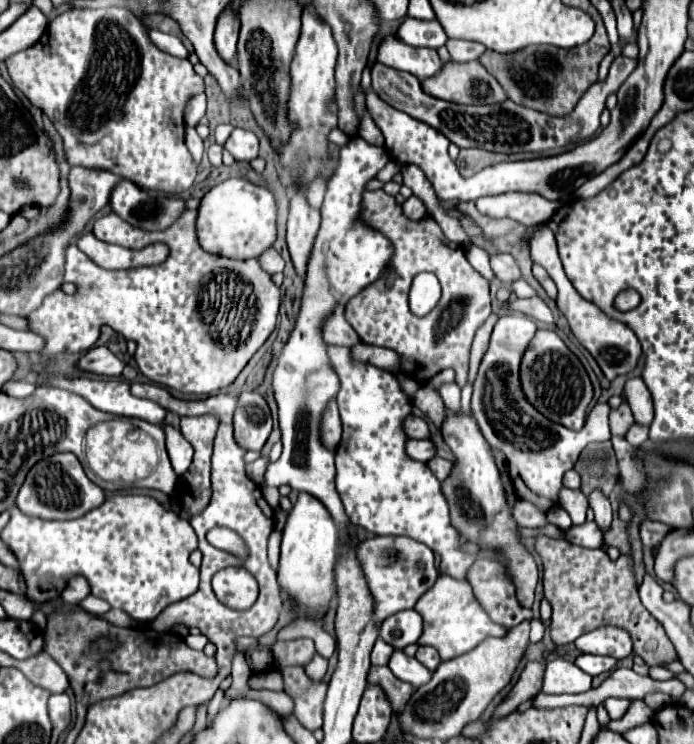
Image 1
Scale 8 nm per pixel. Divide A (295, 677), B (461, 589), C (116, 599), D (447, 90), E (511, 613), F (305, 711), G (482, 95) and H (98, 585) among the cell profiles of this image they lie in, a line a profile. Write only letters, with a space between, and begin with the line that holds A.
A F
B
C H
D G
E

